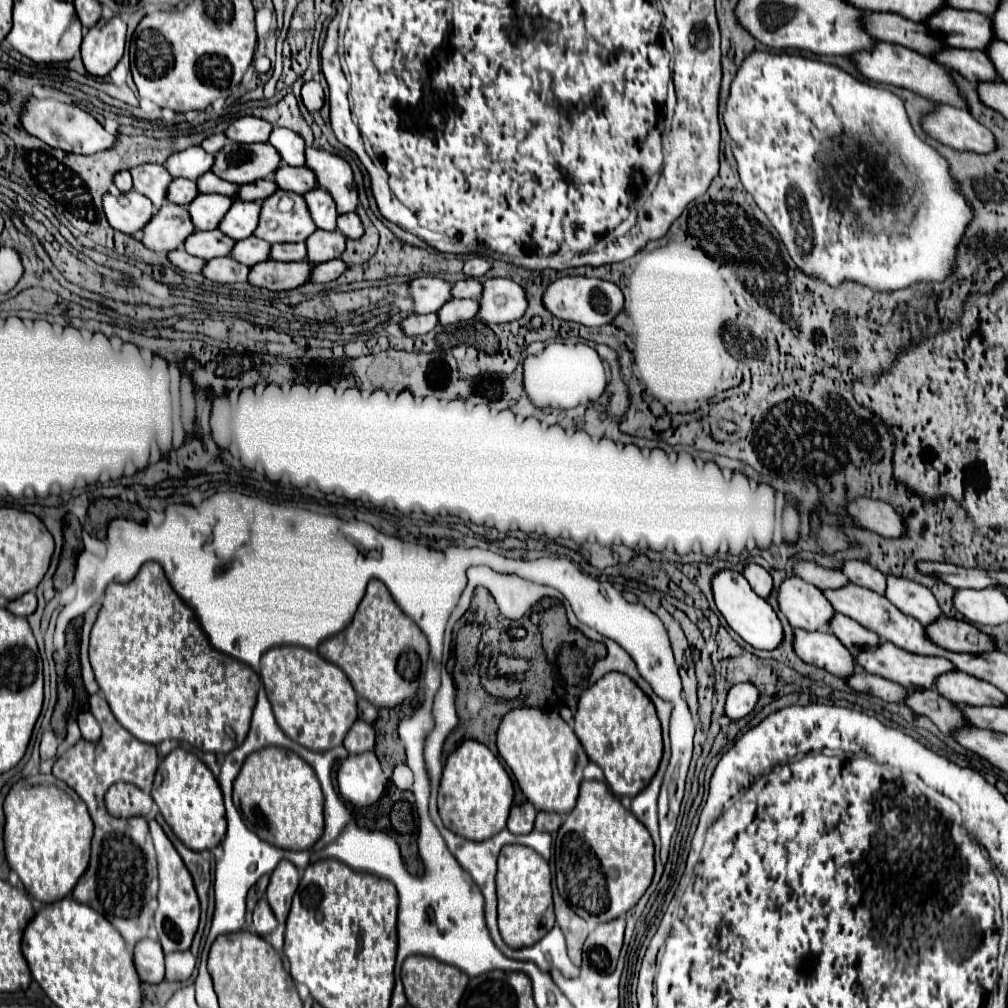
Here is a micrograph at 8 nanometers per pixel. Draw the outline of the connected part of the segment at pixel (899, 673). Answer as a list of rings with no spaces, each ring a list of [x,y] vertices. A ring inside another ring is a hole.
[[[881,642],[879,648],[871,648],[867,652],[857,652],[855,656],[857,664],[869,672],[869,674],[877,674],[877,676],[883,676],[891,682],[897,682],[901,684],[903,688],[907,690],[923,690],[923,688],[933,688],[935,684],[935,678],[943,672],[949,672],[953,670],[953,664],[945,658],[935,658],[935,656],[919,656],[919,654],[911,654],[911,652],[905,652],[901,648],[897,648],[895,644],[891,642]]]

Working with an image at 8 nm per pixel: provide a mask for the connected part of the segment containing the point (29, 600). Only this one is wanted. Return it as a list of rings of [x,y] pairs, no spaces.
[[[27,592],[27,594],[23,594],[23,596],[19,596],[19,598],[11,600],[11,602],[7,602],[5,608],[7,608],[9,612],[17,614],[17,616],[29,616],[29,614],[33,614],[35,608],[37,608],[37,598],[35,598],[33,592]]]

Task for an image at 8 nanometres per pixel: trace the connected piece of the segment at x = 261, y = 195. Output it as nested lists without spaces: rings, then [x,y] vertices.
[[[257,180],[251,184],[243,184],[239,186],[239,192],[233,196],[233,200],[265,200],[267,196],[271,196],[277,190],[273,180]]]

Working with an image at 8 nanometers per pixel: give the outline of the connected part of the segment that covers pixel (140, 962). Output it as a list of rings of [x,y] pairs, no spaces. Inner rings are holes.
[[[149,938],[141,940],[133,950],[133,964],[143,982],[161,982],[165,976],[165,956],[161,944]]]

